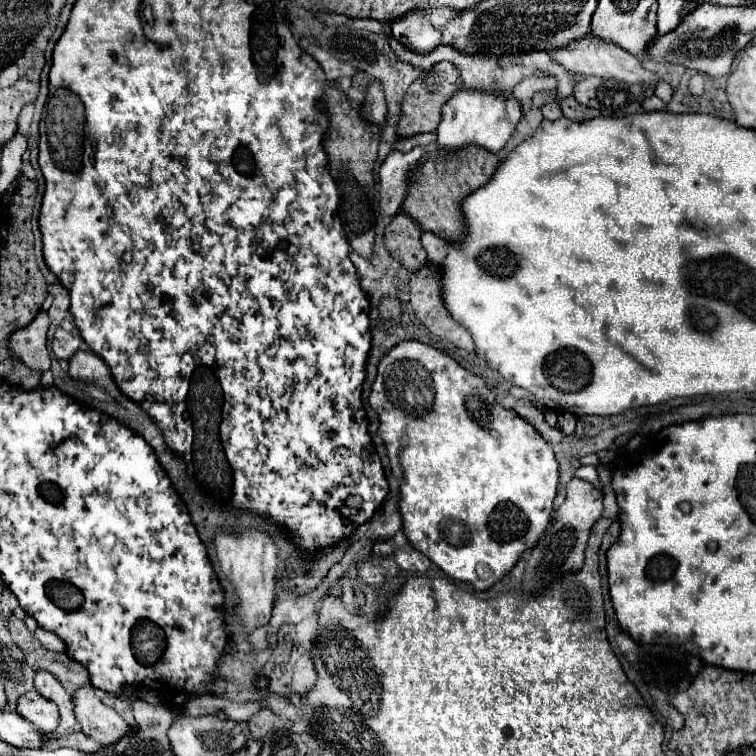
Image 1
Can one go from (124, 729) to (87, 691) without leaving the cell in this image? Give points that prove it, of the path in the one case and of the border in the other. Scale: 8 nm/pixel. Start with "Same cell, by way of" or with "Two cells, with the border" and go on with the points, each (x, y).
Same cell, by way of (115, 732)

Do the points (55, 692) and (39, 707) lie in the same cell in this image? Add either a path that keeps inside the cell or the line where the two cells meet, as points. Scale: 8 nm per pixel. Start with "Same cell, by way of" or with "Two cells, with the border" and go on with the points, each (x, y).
Two cells, with the border (35, 689), (41, 695), (44, 695), (44, 698), (55, 702), (60, 711), (58, 729), (46, 736)

